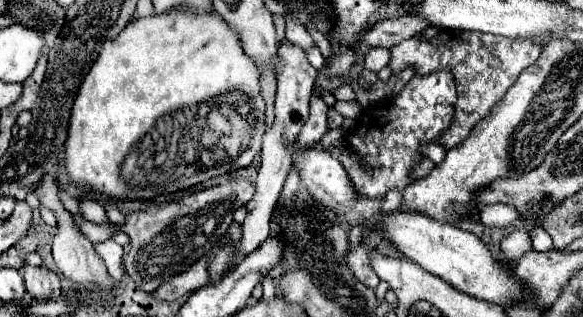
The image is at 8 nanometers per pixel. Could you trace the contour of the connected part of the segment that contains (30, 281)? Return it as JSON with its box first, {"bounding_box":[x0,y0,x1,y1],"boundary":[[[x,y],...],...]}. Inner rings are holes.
{"bounding_box":[24,267,62,301],"boundary":[[[24,267],[24,285],[26,293],[36,301],[58,299],[62,293],[58,275],[44,267]]]}

